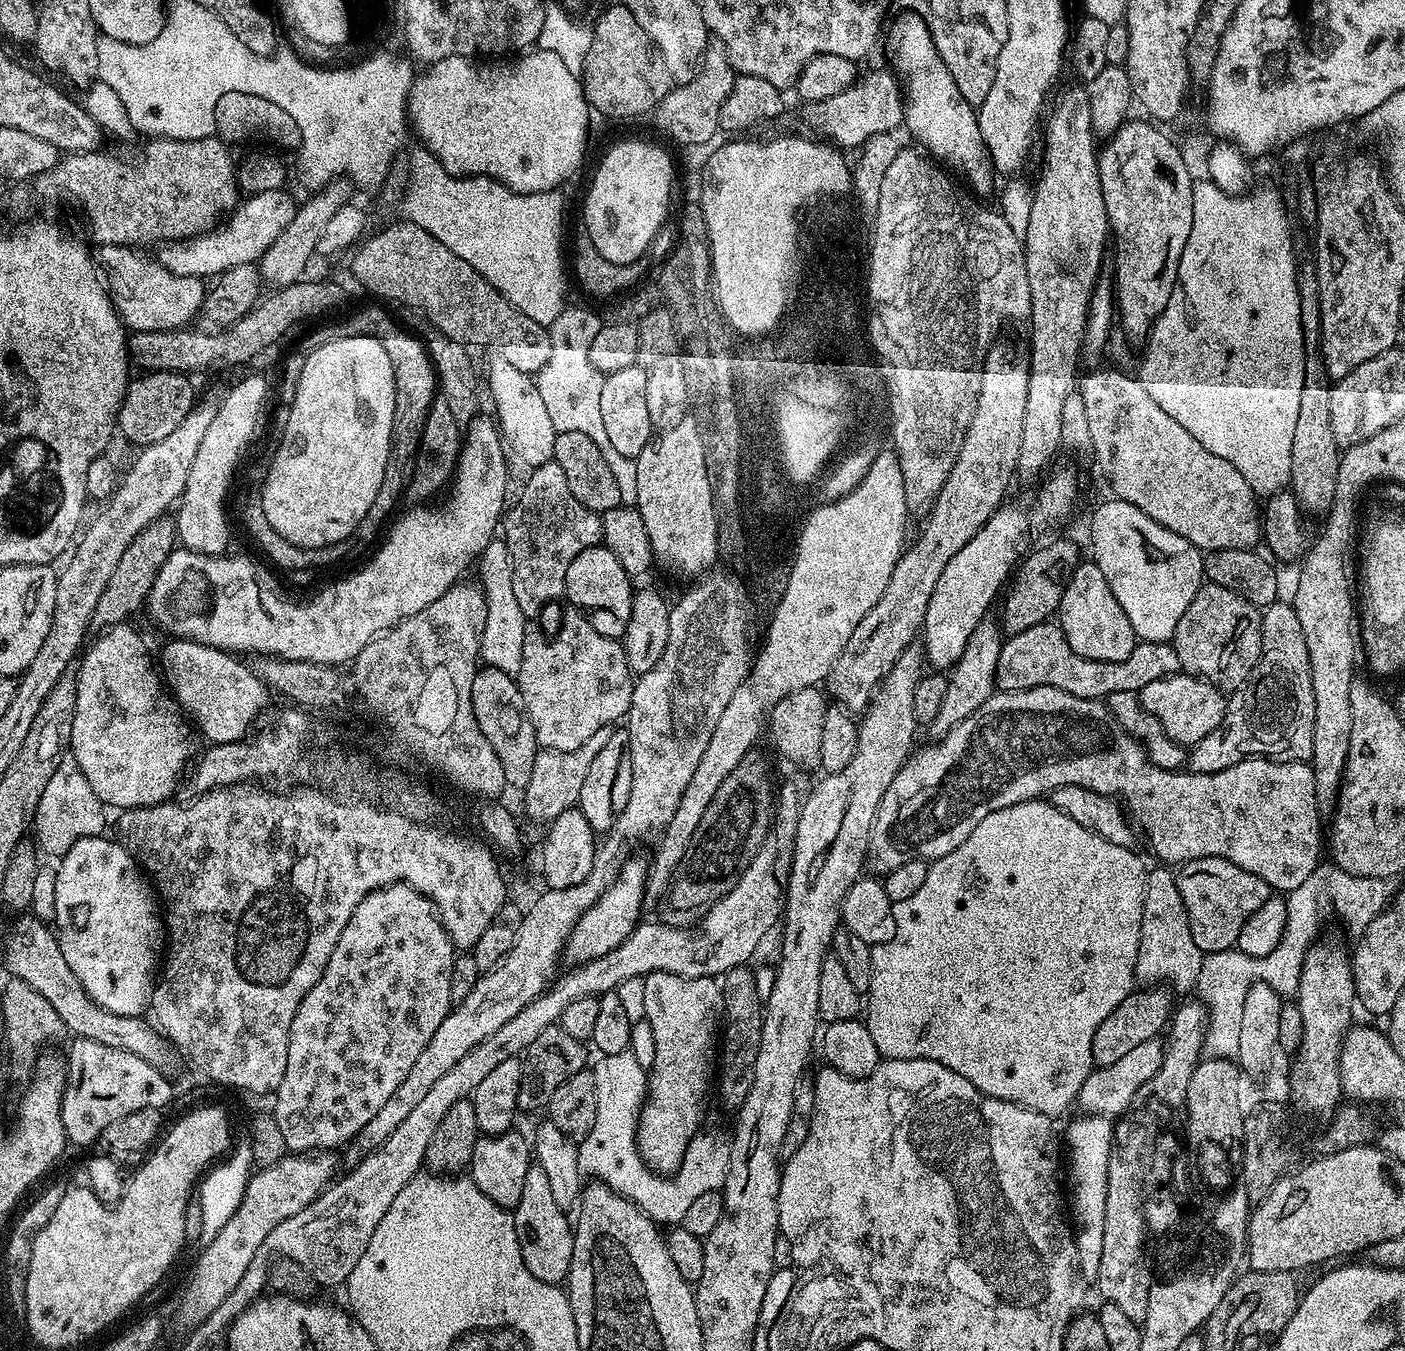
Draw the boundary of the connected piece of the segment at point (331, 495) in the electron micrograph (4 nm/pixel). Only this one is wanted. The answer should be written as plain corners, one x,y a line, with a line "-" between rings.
372,337
340,338
319,346
310,358
306,358
306,366
302,366
302,374
291,396
284,433
268,464
258,503
270,526
286,542
312,548
347,541
351,532
359,529
378,495
386,474
388,452
392,448
395,378
389,355

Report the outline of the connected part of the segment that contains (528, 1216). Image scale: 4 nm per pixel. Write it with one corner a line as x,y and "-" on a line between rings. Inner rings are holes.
529,1171
524,1177
524,1185
515,1208
511,1209
514,1230
518,1234
518,1246
522,1254
522,1262
526,1262
526,1270
547,1284
563,1285
568,1279
570,1258
574,1250
572,1234
573,1225
569,1213
554,1202
554,1194
549,1183
539,1171

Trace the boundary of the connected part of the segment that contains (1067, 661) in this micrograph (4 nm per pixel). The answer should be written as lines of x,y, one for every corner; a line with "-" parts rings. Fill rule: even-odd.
1041,622
1021,632
1013,632
1007,639
1001,643
996,670
996,684
1004,690
1013,685
1016,688
1054,686
1078,698
1100,700
1115,692
1139,693
1146,682
1158,682
1158,678
1174,676
1181,671
1178,654
1168,642
1145,640
1137,643
1130,658
1122,662
1098,662
1074,654
1070,642
1066,642
1064,631
1052,622

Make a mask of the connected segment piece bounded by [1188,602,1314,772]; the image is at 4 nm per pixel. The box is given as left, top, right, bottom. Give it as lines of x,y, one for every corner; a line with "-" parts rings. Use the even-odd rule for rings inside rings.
1277,602
1263,609
1260,617
1260,633
1262,634
1262,646
1264,647
1264,651
1260,654
1260,661
1256,664
1256,671
1249,676
1248,681
1246,681
1241,688
1235,689
1235,691
1227,697
1222,722
1218,726
1214,726
1214,730
1210,730
1197,744
1191,745
1189,752
1192,753
1189,754
1188,760
1192,763
1189,765
1193,772
1217,772
1223,768
1230,767
1231,764
1238,763
1240,760
1246,760
1250,756
1267,753
1269,751
1267,748
1270,747
1275,740
1280,740
1279,755
1283,757
1283,759
1302,760
1305,762
1311,761
1312,739
1314,738
1314,688
1310,682
1310,658
1306,650
1306,634
1302,634
1302,622
1298,622
1298,614
1291,603

